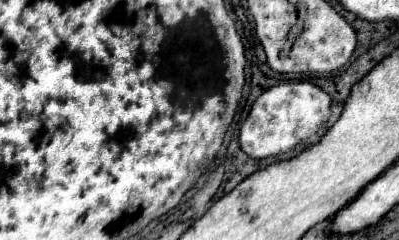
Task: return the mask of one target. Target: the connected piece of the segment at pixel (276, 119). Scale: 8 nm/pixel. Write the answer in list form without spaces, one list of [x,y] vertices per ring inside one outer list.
[[[307,80],[283,82],[273,88],[267,88],[251,106],[249,116],[241,124],[239,144],[241,150],[251,158],[277,156],[287,150],[293,150],[297,144],[311,144],[329,116],[331,98],[319,86]]]

